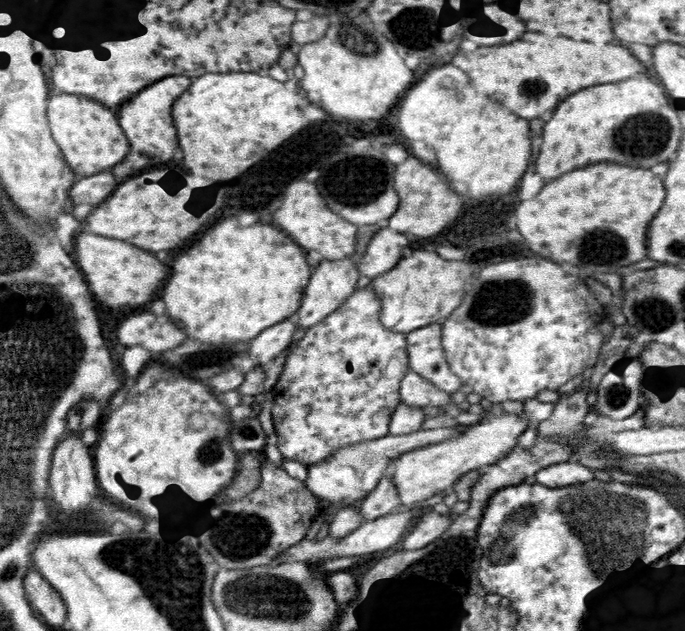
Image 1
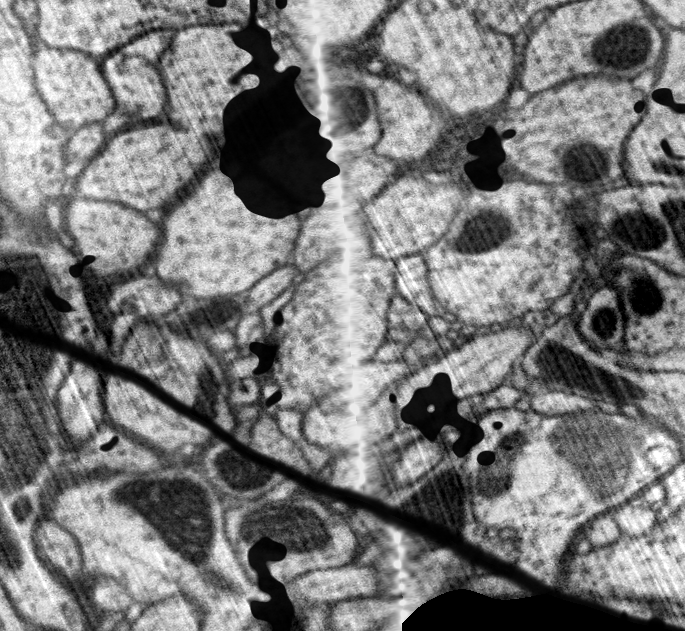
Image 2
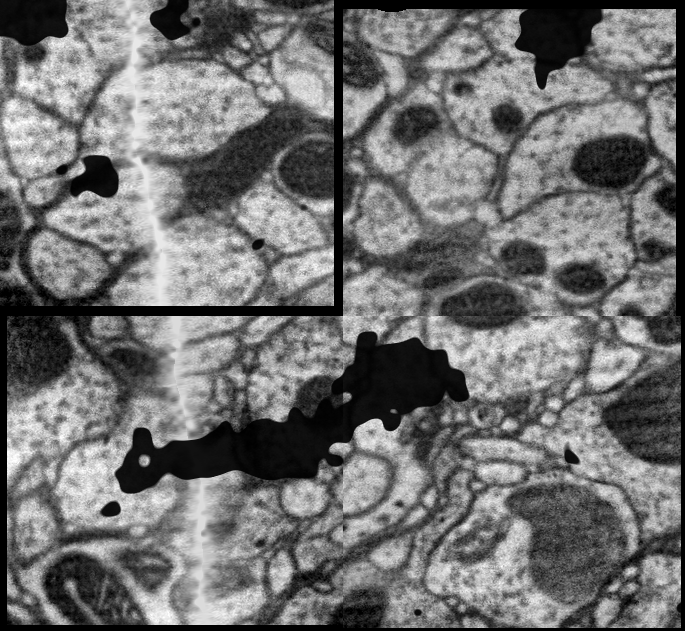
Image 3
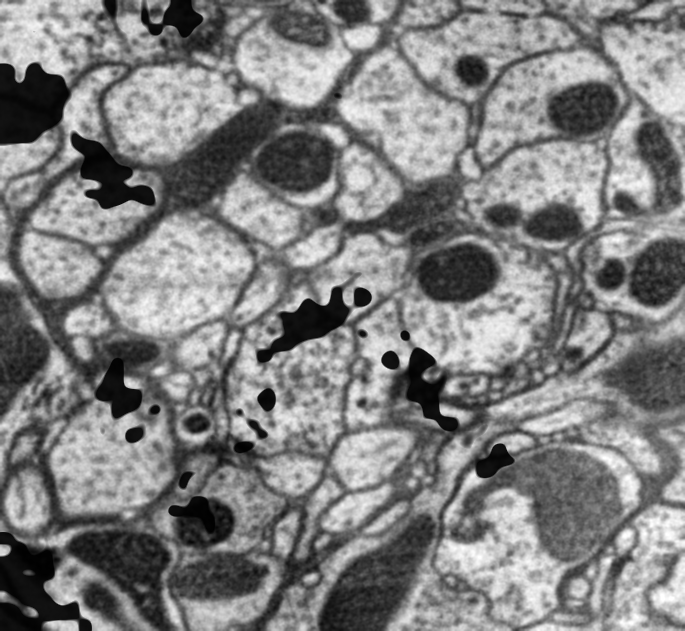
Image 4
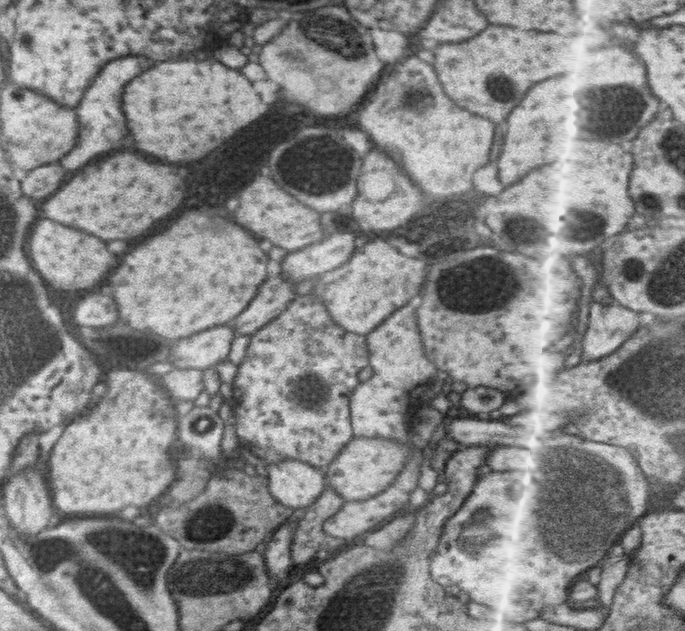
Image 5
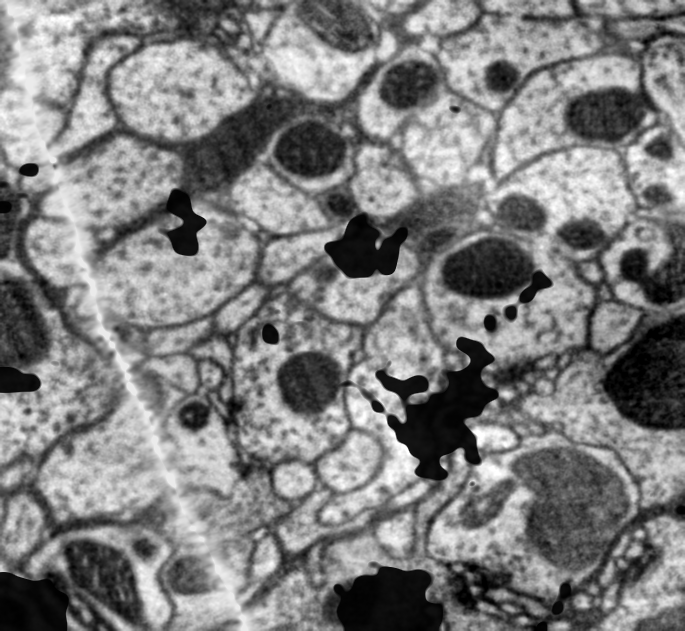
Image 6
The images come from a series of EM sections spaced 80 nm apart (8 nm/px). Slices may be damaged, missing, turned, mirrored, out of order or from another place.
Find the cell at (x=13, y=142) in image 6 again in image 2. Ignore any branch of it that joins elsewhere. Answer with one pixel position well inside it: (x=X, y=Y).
(x=73, y=86)

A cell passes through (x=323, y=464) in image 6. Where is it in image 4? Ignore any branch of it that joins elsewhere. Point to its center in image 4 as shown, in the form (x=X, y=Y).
(x=364, y=458)

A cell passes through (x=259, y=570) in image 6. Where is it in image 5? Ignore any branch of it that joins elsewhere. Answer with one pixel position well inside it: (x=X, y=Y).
(x=277, y=556)

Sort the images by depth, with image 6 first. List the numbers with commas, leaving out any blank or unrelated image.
6, 3, 5, 4, 1, 2

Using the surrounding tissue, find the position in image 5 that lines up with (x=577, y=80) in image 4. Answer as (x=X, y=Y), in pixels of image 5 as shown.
(x=606, y=79)

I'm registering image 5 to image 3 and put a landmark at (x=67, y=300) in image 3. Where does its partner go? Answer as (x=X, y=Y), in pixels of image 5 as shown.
(x=65, y=290)

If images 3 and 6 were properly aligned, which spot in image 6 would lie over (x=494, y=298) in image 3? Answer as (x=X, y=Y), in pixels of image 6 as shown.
(x=493, y=254)

